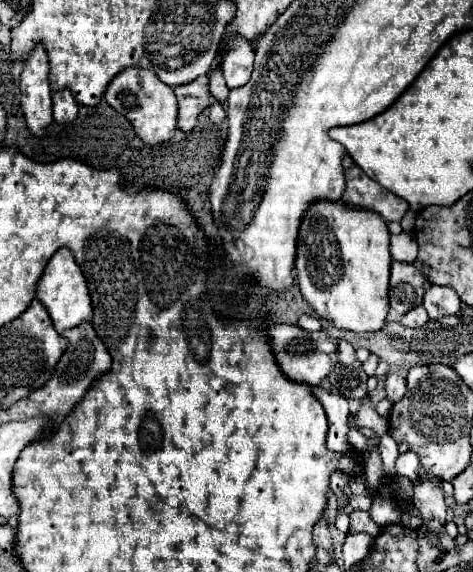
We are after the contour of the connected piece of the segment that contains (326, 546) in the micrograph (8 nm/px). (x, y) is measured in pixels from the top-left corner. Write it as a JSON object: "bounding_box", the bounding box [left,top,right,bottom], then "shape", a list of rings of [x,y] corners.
{"bounding_box":[313,516,332,553],"shape":[[[323,516],[313,530],[313,542],[315,542],[316,553],[329,552],[332,553],[332,537],[329,528],[327,528],[327,518]]]}

